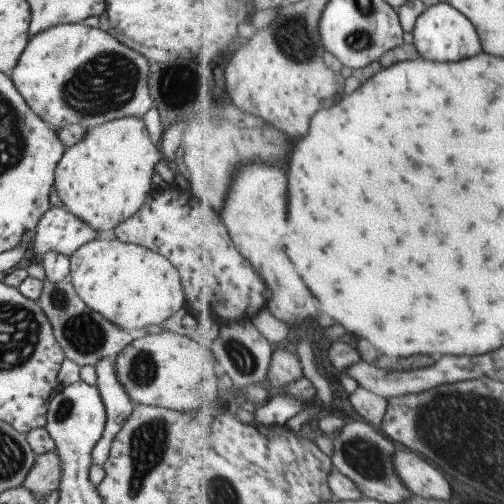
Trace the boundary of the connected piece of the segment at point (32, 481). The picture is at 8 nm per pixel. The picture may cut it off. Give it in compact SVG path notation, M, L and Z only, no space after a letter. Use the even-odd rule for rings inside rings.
M56 450L37 455L34 466L24 479L24 488L32 492L36 498L46 500L51 492L58 488L62 480L60 456Z

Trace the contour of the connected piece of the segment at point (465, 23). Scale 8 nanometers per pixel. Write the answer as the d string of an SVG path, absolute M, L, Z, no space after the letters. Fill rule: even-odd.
M439 2L426 10L418 19L413 34L414 43L418 46L421 56L432 62L460 62L484 52L478 28L452 3Z

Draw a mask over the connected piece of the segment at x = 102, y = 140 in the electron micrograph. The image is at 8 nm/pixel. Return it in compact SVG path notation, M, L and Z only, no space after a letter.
M124 116L112 122L106 122L102 126L87 128L86 136L80 142L67 146L64 156L55 166L54 185L63 207L101 236L113 235L114 228L139 212L153 192L152 176L156 172L156 165L164 160L164 157L158 144L152 143L146 125L142 118Z

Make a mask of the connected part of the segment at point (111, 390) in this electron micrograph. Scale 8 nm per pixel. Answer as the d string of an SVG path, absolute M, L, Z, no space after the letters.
M98 358L100 362L96 364L98 392L104 403L107 417L102 432L102 438L98 444L92 448L92 464L104 464L110 454L110 446L120 432L122 424L128 420L128 416L133 410L134 402L126 394L124 386L118 382L116 376L116 364L112 358Z

